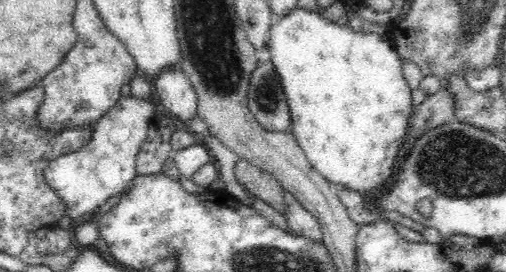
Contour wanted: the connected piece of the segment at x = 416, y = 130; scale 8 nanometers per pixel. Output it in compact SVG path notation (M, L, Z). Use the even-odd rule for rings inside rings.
M441 87L435 94L427 96L410 113L408 141L414 142L429 129L451 121L454 111L454 94L449 87Z

